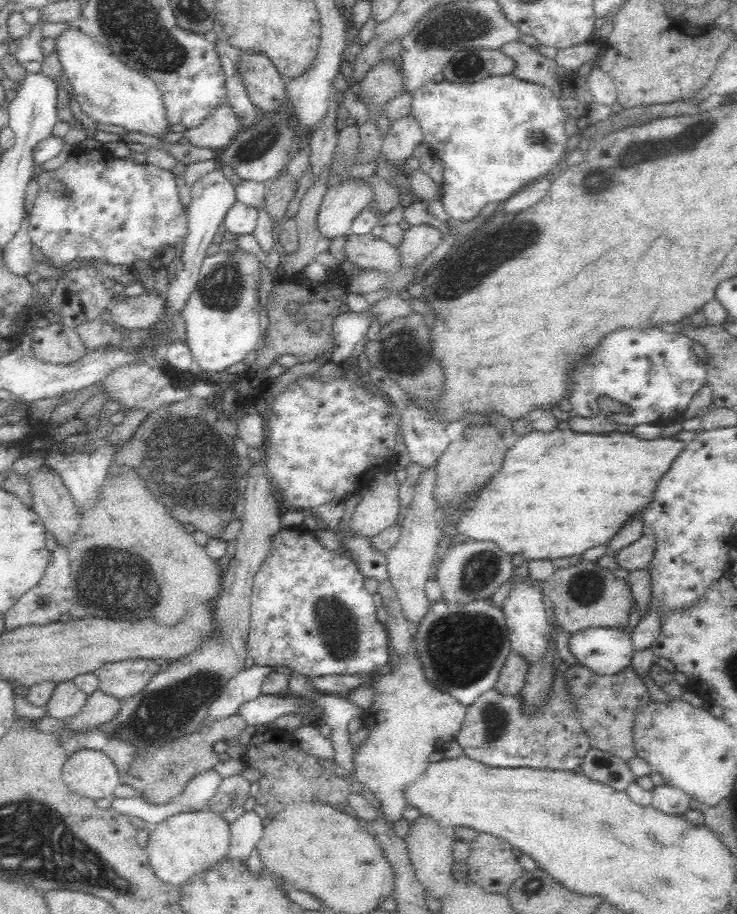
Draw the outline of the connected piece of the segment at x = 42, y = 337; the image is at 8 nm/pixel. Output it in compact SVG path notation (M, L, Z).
M60 322L38 328L33 334L33 356L46 363L72 364L88 353L77 331Z

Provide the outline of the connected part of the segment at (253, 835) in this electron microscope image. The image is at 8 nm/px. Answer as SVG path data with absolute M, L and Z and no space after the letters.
M254 810L246 811L230 824L230 842L227 856L248 858L257 848L263 835L262 818Z

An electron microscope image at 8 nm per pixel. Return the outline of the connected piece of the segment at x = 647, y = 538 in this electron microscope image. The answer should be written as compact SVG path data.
M654 533L642 535L626 548L619 550L614 557L620 568L626 571L644 569L649 566L649 562L654 558L657 551L657 538Z

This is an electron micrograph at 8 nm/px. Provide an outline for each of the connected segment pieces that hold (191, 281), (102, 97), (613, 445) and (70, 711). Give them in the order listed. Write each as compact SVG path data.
M220 166L214 170L206 172L204 176L200 176L191 190L192 200L188 204L186 218L187 218L187 234L182 245L179 247L178 256L180 263L174 275L170 278L169 289L167 290L167 312L174 312L174 310L183 310L183 306L190 296L193 288L196 288L199 280L199 274L202 262L207 258L205 254L206 249L212 243L214 236L218 234L220 224L224 223L228 210L236 204L238 198L236 197L235 185L232 184L224 174Z
M68 26L55 39L55 48L63 72L71 84L81 110L97 123L114 124L130 132L142 132L154 139L170 132L167 108L156 83L141 72L118 60L108 47L94 42L79 27Z
M532 430L506 450L502 468L490 480L488 488L475 496L472 512L468 511L459 520L459 532L472 541L492 540L511 556L520 552L527 562L581 555L589 548L606 544L630 516L640 514L638 517L642 517L655 501L656 484L668 474L686 444L672 437L644 440L635 434L620 432L582 434L572 430Z
M72 681L57 684L52 698L45 705L47 717L64 719L75 716L86 705L88 695L77 688Z

